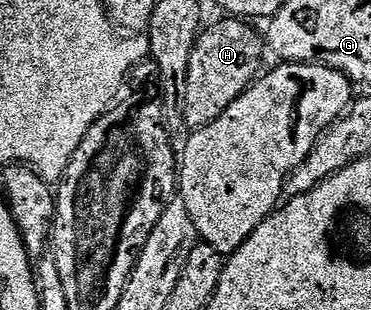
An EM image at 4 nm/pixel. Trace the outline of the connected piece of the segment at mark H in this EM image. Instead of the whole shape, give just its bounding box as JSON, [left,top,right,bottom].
[184,17,264,128]

